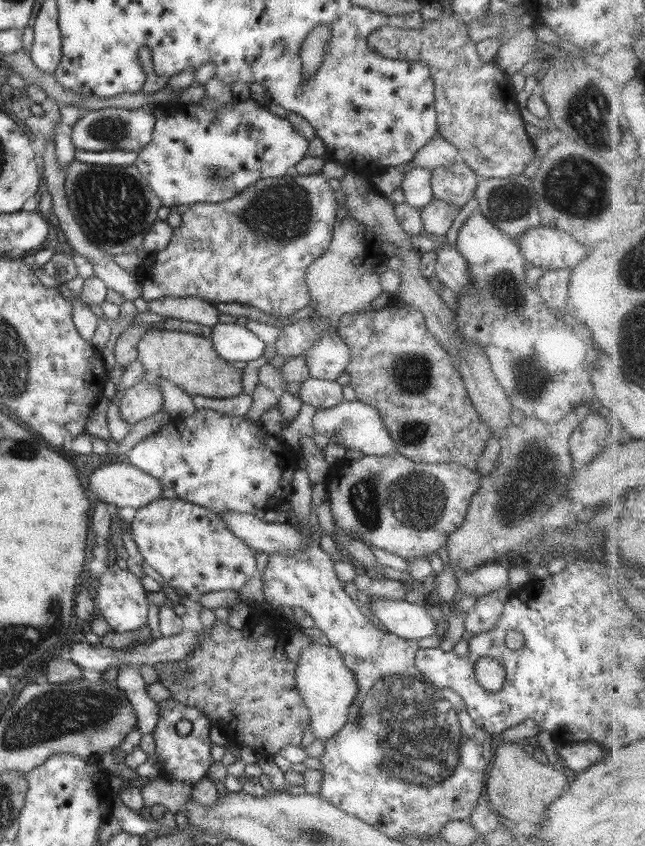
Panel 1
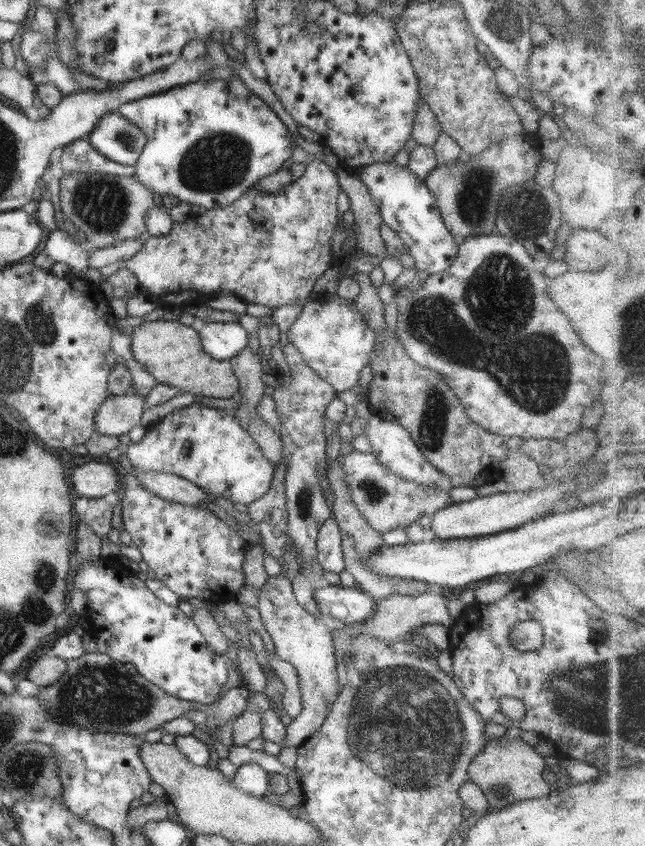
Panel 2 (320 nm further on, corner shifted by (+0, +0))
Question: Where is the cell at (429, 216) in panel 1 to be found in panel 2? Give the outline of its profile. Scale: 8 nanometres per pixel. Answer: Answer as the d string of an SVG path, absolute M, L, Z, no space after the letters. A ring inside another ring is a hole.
M514 134L486 146L479 154L461 156L461 159L448 165L435 165L427 171L423 181L435 198L435 206L449 235L460 241L468 237L495 234L495 216L501 193L519 182L533 181L541 159L540 153L537 154L533 148L533 140L527 134Z

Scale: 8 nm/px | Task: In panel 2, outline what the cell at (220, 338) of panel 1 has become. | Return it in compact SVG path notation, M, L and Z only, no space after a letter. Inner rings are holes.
M209 322L196 327L202 349L215 360L228 361L247 347L247 333L238 322Z

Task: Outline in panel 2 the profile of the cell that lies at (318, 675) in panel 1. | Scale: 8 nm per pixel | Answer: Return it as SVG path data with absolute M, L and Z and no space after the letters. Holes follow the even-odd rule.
M269 577L258 590L259 618L271 637L275 654L295 667L297 686L301 698L301 713L290 724L285 726L283 747L299 747L313 732L323 724L330 704L341 690L336 674L336 664L332 636L321 623L319 616L307 613L297 605L291 593L291 578Z

